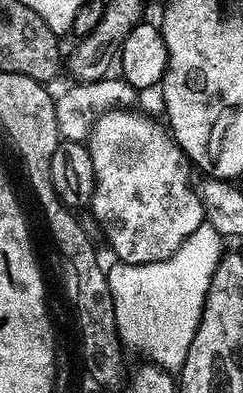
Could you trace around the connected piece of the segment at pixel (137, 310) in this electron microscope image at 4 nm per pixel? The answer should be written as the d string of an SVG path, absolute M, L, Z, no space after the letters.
M204 223L169 259L144 265L115 263L107 269L109 291L113 295L117 327L124 346L141 349L160 369L182 369L203 314L211 276L225 252L223 245L225 239L221 234Z

